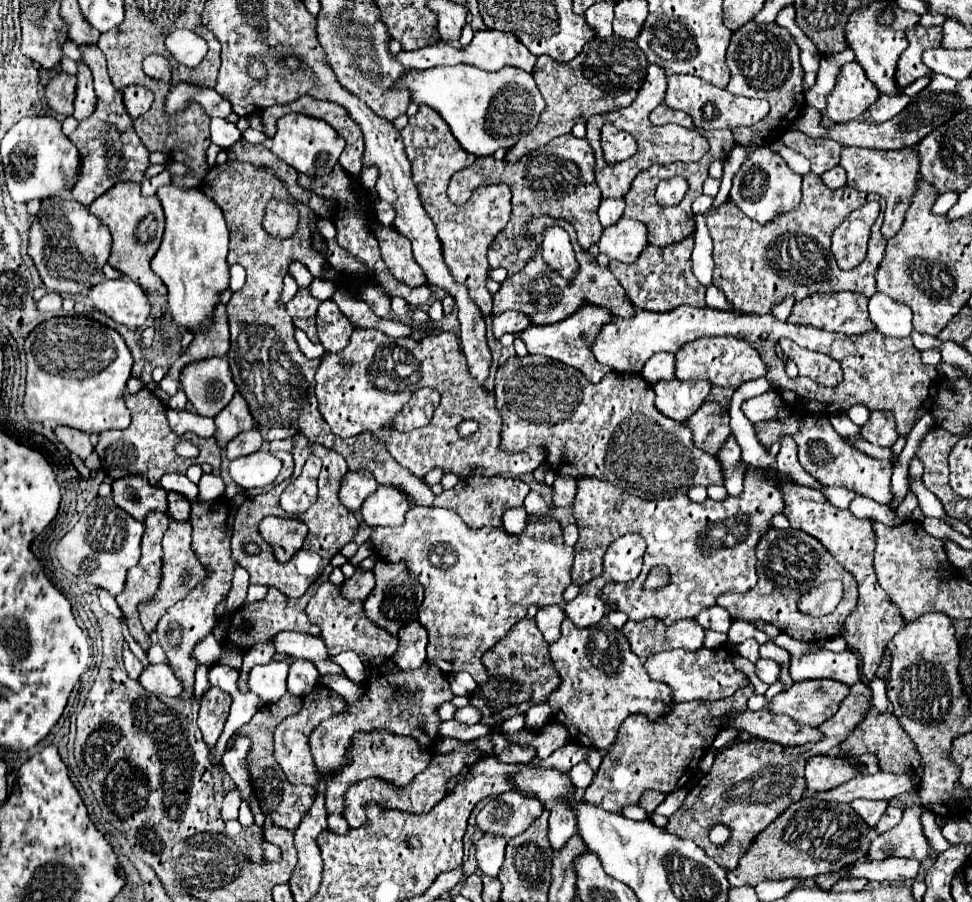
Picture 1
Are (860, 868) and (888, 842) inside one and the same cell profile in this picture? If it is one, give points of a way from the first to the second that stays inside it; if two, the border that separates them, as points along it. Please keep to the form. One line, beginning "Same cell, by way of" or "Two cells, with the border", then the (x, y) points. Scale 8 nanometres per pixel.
Two cells, with the border (866, 857), (868, 861), (881, 861), (892, 857), (899, 857), (902, 859), (915, 859), (921, 863)

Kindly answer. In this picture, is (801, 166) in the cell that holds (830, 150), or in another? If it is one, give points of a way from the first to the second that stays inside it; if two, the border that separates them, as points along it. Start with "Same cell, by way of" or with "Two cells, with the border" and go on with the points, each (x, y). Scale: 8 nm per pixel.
Two cells, with the border (785, 147), (791, 148), (791, 150), (805, 156), (810, 162), (810, 171)

